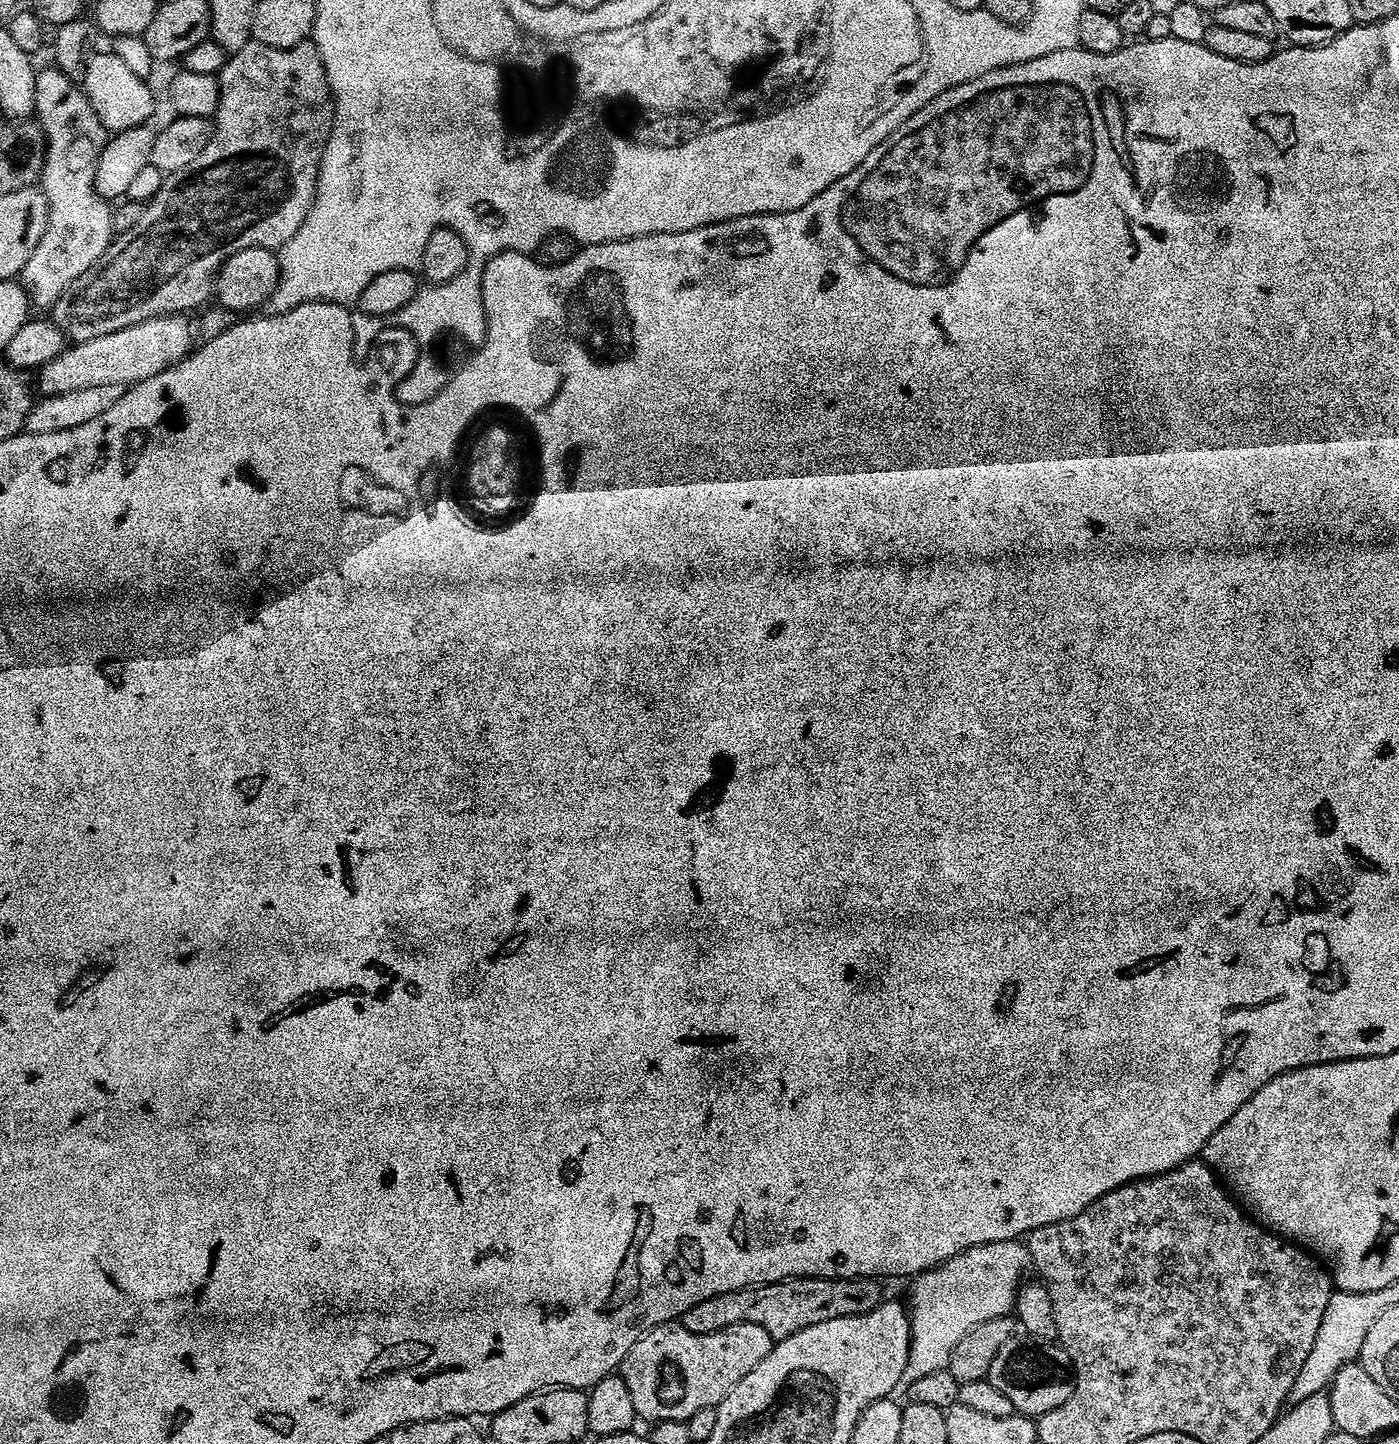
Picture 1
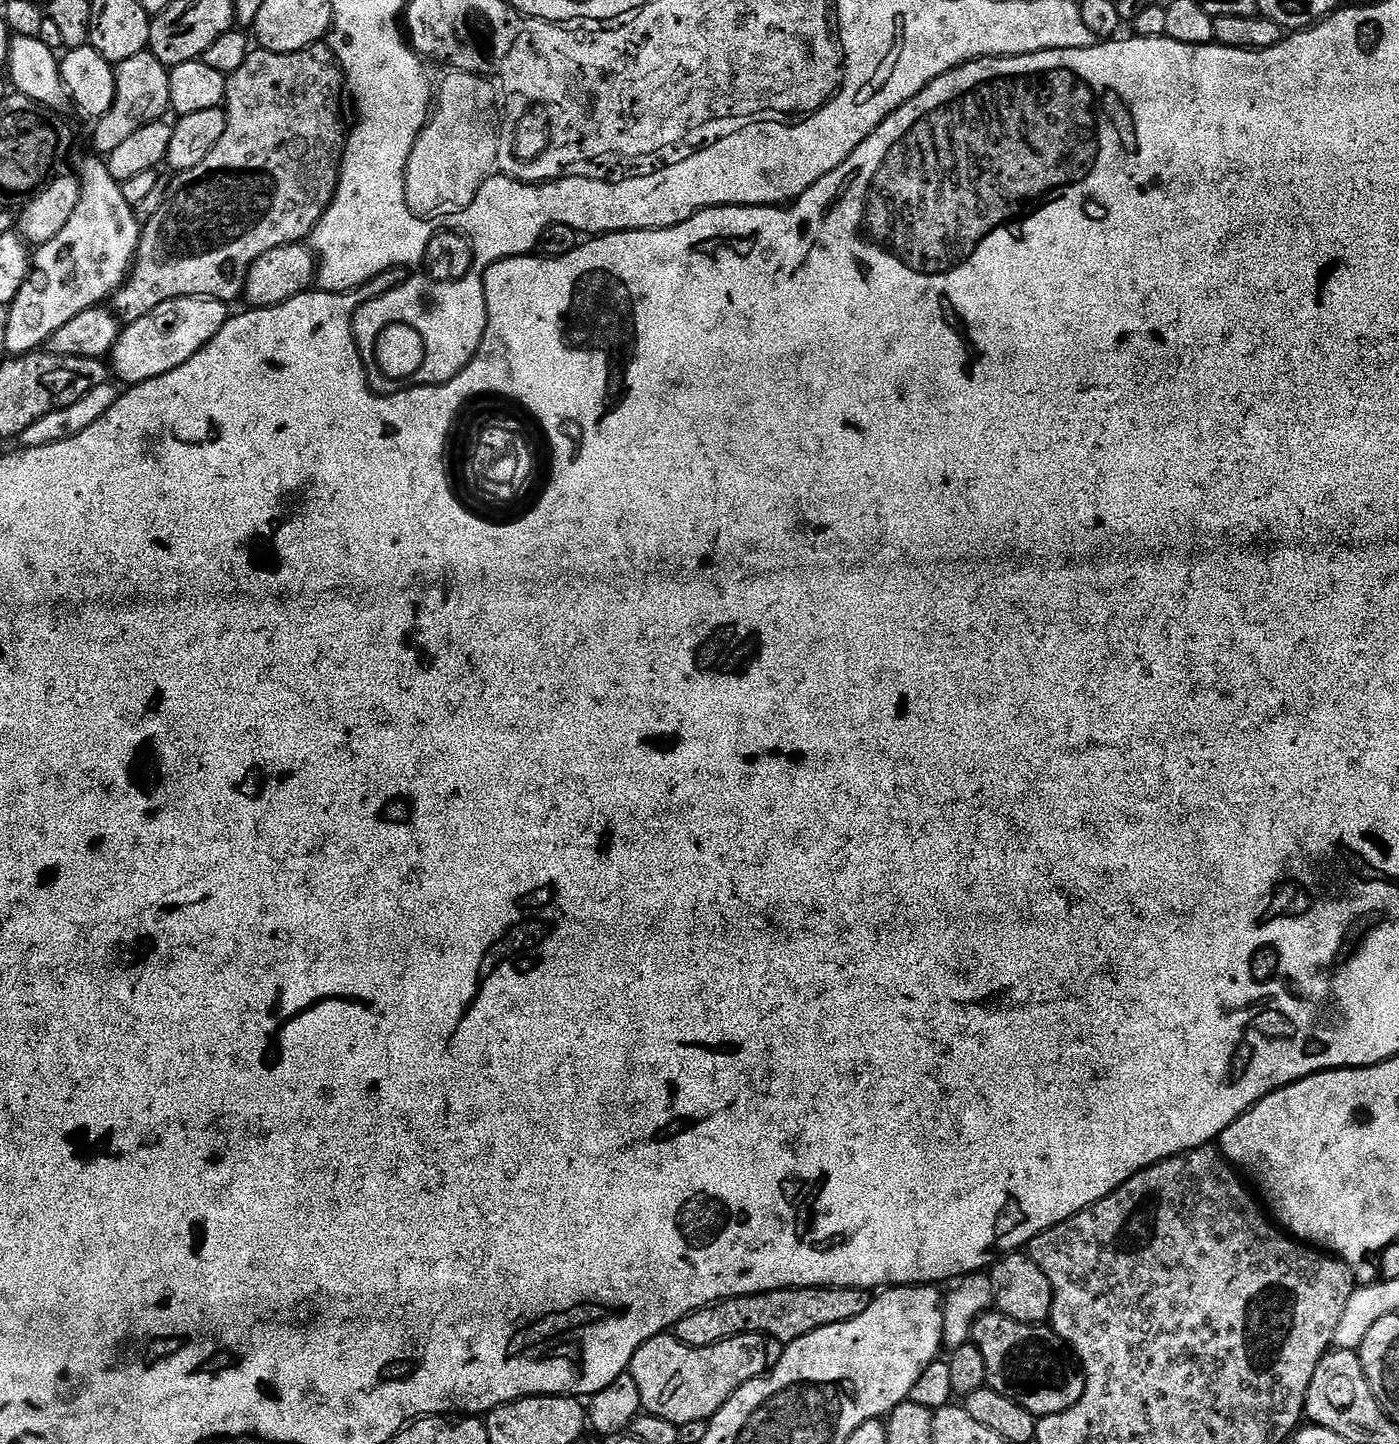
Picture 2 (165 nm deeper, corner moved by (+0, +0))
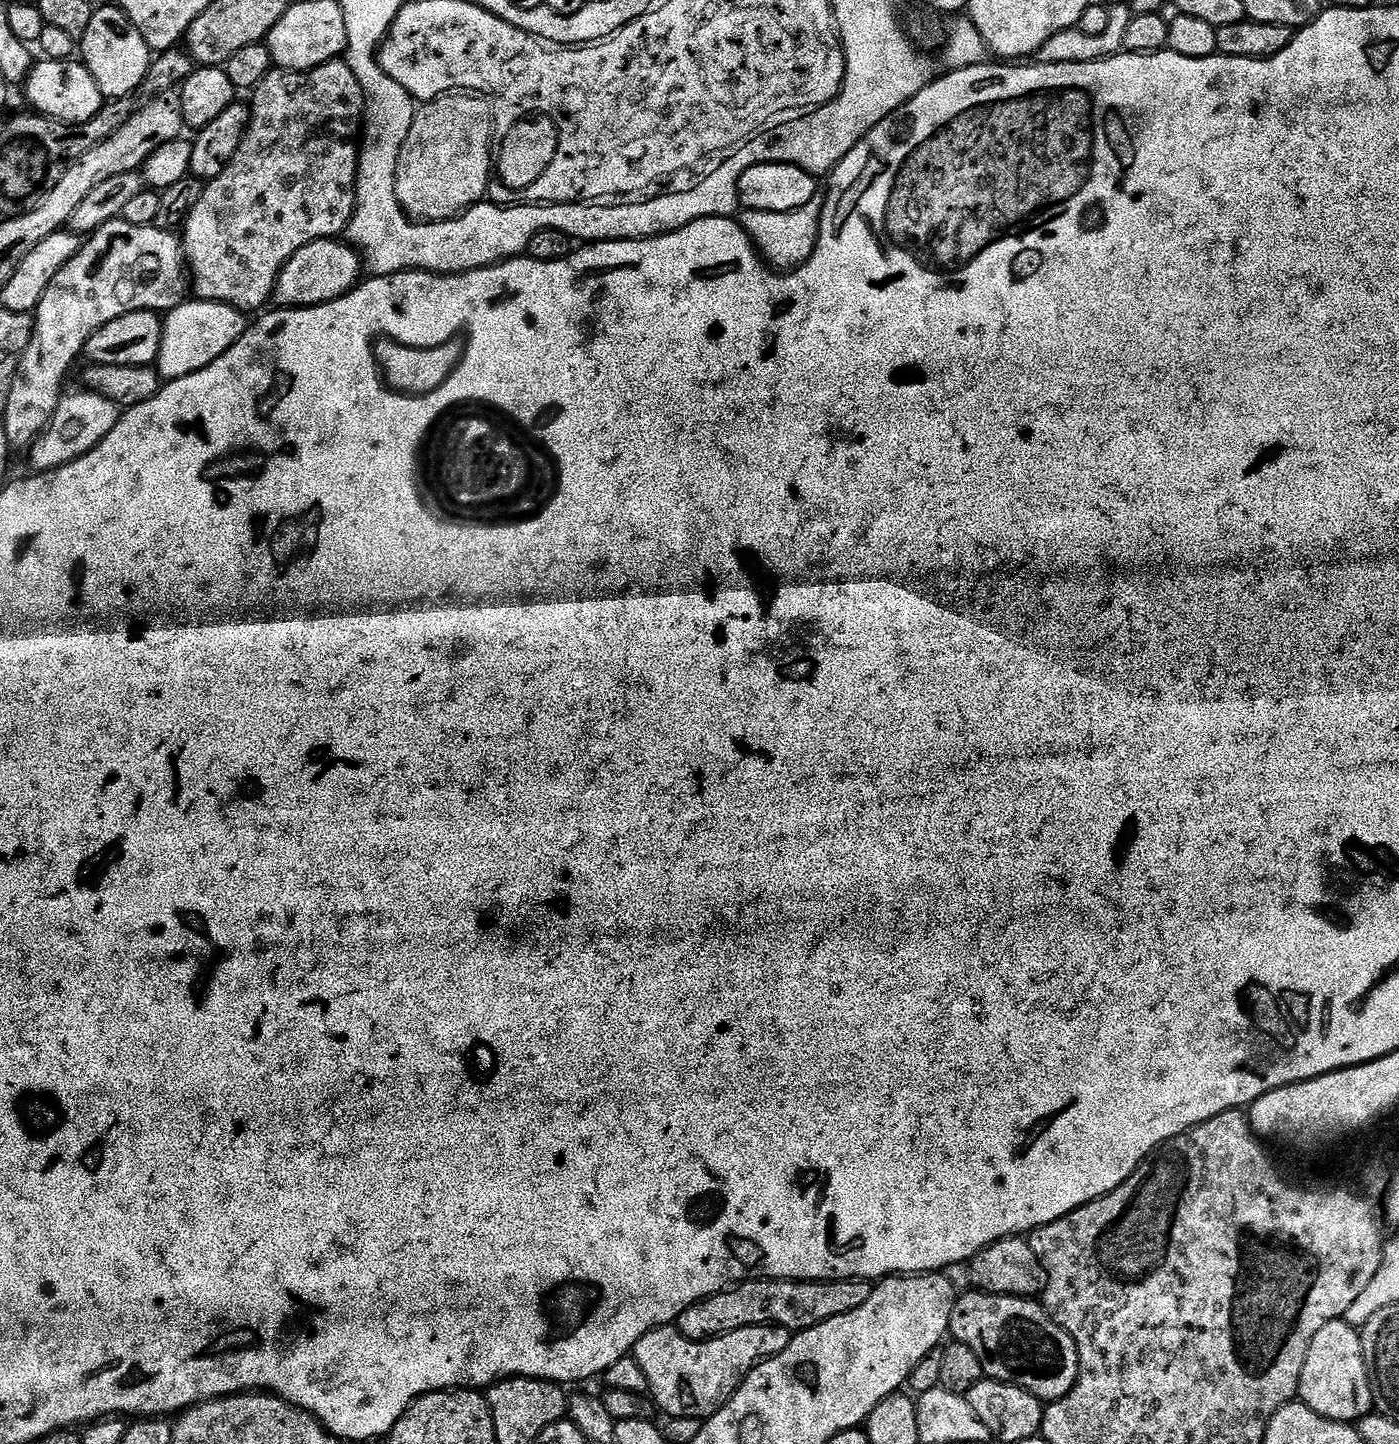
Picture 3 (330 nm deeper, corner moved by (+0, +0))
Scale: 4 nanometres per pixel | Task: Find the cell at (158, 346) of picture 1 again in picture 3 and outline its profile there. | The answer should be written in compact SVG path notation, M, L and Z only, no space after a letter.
M191 299L180 302L185 302L185 304L177 303L163 317L162 342L160 343L160 354L156 357L155 367L165 381L177 380L186 374L205 368L207 364L214 362L222 354L226 354L226 350L230 350L230 346L234 346L234 342L238 342L238 338L242 338L242 334L247 332L250 327L250 320L244 317L247 315L235 304L227 304L223 300Z

